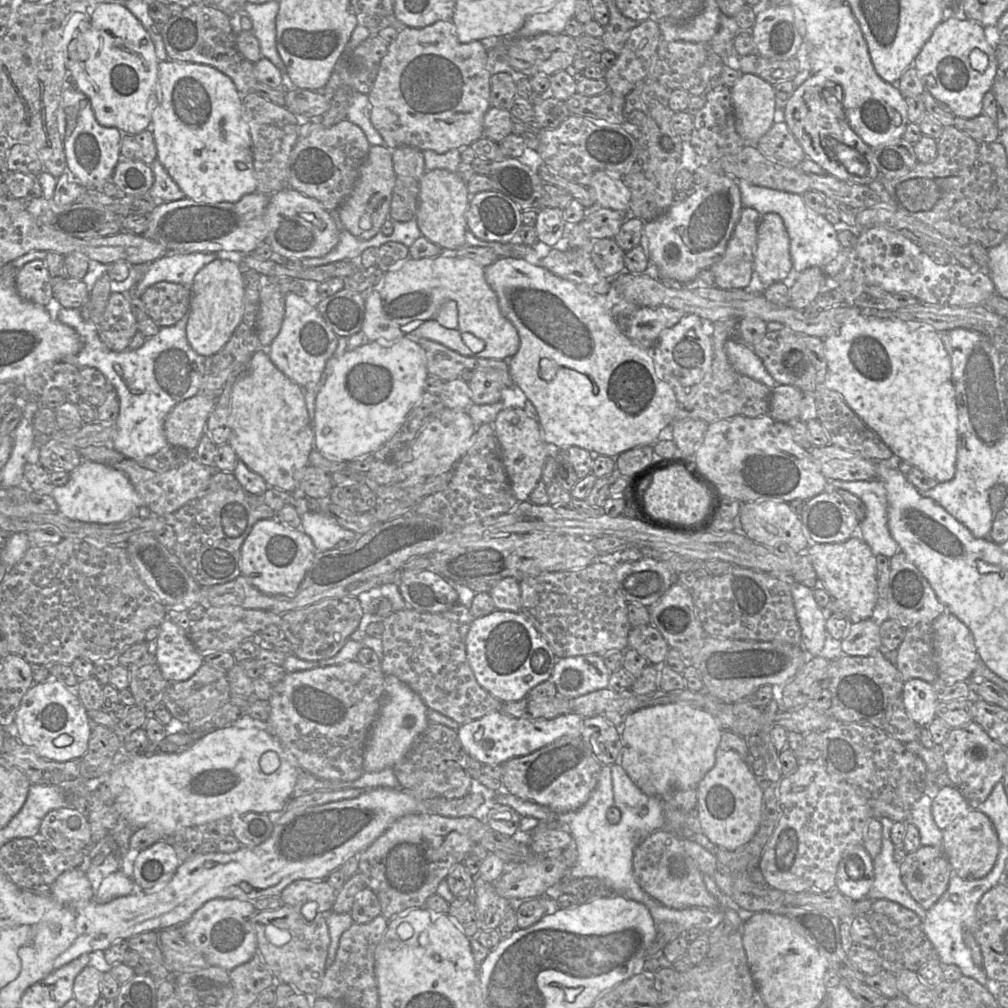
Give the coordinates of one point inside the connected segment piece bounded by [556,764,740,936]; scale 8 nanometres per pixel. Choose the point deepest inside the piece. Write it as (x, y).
(605, 851)

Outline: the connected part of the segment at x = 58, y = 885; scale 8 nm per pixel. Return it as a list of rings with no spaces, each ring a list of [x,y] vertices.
[[[77,867],[65,871],[55,880],[50,896],[63,905],[86,905],[95,895],[86,873]]]

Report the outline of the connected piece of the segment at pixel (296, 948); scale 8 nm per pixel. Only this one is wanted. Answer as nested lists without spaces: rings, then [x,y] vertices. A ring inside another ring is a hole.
[[[281,905],[274,910],[257,911],[251,922],[256,931],[258,952],[275,980],[289,984],[307,996],[315,995],[324,977],[330,944],[327,922],[323,913],[317,913],[313,920],[306,920],[294,907]],[[269,926],[288,931],[290,940],[282,946],[273,945],[267,938]]]

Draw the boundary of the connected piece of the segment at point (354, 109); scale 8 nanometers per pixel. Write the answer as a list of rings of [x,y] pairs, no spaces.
[[[351,90],[346,118],[362,129],[370,146],[377,145],[385,147],[390,151],[394,150],[387,147],[381,135],[372,125],[370,121],[370,102],[366,94]]]

